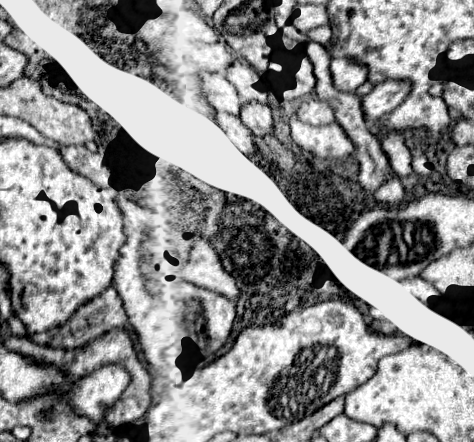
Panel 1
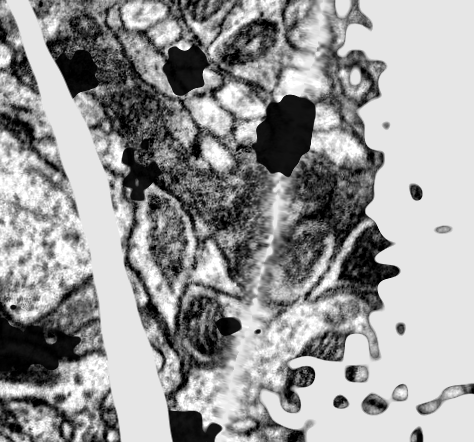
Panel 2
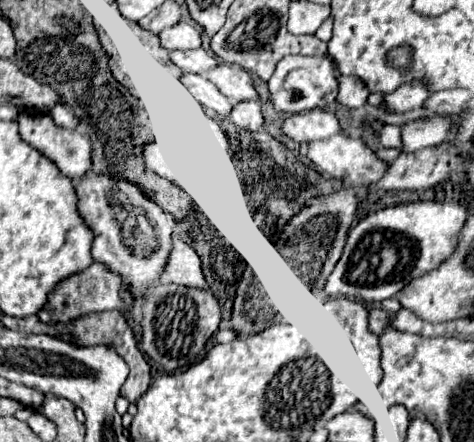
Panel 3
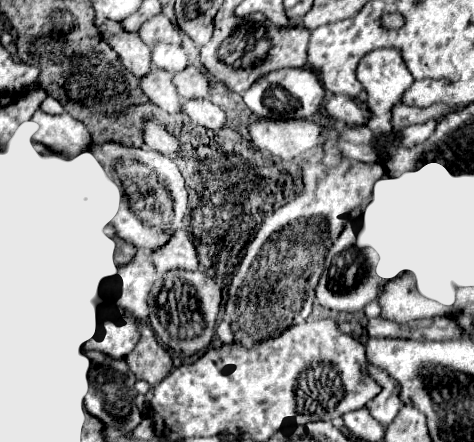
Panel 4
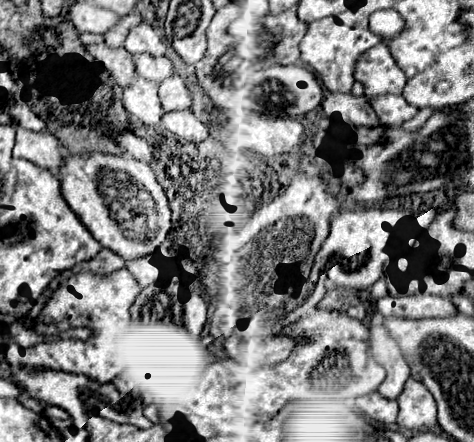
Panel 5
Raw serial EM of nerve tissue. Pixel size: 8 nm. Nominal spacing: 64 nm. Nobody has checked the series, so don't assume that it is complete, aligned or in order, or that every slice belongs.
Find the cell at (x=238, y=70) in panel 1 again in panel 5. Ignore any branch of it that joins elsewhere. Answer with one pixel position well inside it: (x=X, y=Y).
(x=176, y=96)

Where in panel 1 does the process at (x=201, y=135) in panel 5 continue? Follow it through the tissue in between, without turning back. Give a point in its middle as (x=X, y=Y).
(x=260, y=120)

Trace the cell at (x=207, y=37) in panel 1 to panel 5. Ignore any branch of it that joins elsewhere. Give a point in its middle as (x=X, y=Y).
(x=145, y=40)

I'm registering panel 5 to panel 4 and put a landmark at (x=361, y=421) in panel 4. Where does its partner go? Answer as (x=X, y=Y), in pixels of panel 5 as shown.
(x=372, y=403)

